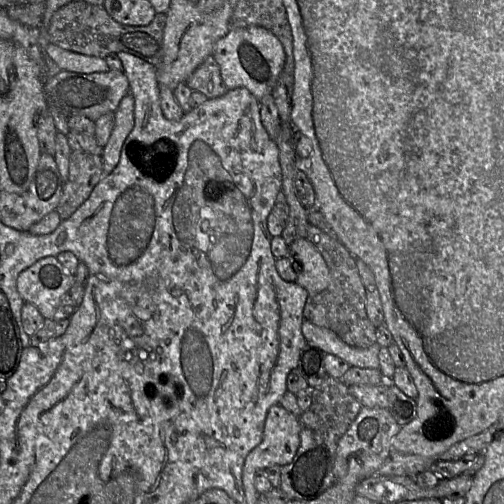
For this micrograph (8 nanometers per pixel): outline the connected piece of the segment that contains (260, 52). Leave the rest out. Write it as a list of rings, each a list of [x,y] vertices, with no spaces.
[[[260,26],[232,28],[217,41],[213,56],[220,66],[222,79],[229,90],[244,87],[259,100],[272,94],[286,59],[280,40]]]

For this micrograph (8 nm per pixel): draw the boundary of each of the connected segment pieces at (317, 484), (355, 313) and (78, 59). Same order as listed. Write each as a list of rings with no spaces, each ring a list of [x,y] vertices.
[[[327,375],[321,384],[312,388],[311,405],[300,415],[300,446],[293,461],[281,468],[280,488],[289,500],[312,500],[332,486],[338,441],[361,408],[361,403],[341,379]]]
[[[308,224],[306,239],[314,244],[321,253],[330,270],[330,283],[327,288],[317,293],[309,295],[303,309],[303,317],[311,323],[333,331],[342,341],[352,347],[367,348],[376,343],[376,327],[369,320],[366,312],[366,291],[360,278],[356,258],[351,255],[347,248],[332,234],[327,233],[313,224]]]
[[[52,43],[48,44],[46,54],[55,62],[60,70],[67,70],[82,74],[107,72],[111,70],[104,58],[87,56],[65,50]]]

